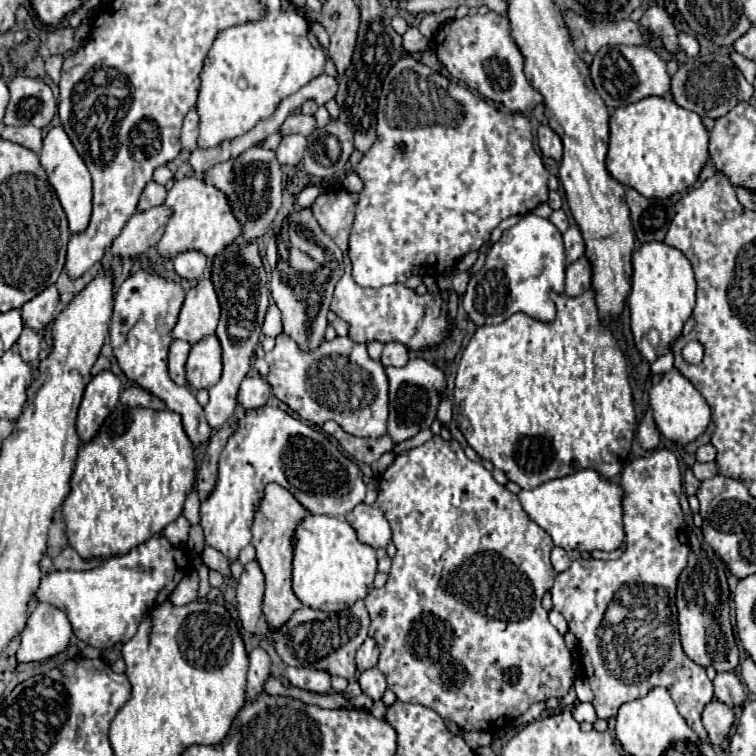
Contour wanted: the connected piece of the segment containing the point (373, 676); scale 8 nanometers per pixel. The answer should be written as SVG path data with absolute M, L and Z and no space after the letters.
M377 667L373 669L367 669L361 673L359 677L359 685L363 689L365 695L369 695L373 701L379 701L387 689L387 683L385 683L385 675L379 673Z

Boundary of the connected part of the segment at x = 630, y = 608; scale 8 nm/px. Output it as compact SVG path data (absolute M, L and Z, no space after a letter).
M657 449L649 457L631 459L621 471L619 487L623 489L623 529L625 529L625 551L615 561L587 559L579 557L571 563L571 567L555 577L551 597L553 607L565 617L569 631L577 637L581 649L581 665L589 679L591 691L595 693L593 705L601 719L609 719L617 715L619 707L635 697L647 695L653 687L651 673L657 673L657 685L665 687L679 713L687 721L687 725L699 735L701 741L707 739L707 731L701 723L701 711L707 701L713 699L711 681L705 673L705 667L693 663L681 649L679 629L677 629L677 607L675 607L675 591L681 571L687 565L689 541L683 523L683 511L679 507L679 497L683 493L681 471L677 457L671 449Z

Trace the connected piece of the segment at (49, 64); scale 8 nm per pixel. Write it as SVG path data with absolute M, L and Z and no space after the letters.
M53 55L45 61L45 71L47 75L53 79L53 83L59 83L59 71L61 71L61 63L63 63L63 57L61 55Z

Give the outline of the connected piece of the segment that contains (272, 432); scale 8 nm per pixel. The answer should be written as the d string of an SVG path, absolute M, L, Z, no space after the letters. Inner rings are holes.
M271 405L245 411L245 415L237 421L237 431L229 437L225 449L221 451L217 467L217 483L209 497L201 501L201 527L205 531L205 543L213 549L219 549L229 561L237 559L239 551L251 541L251 523L263 497L263 485L267 483L279 483L281 487L285 487L307 511L331 517L347 515L357 503L365 499L365 483L361 481L363 473L351 459L347 459L339 451L339 447L333 445L327 435L309 427L305 421L291 417L287 411Z

